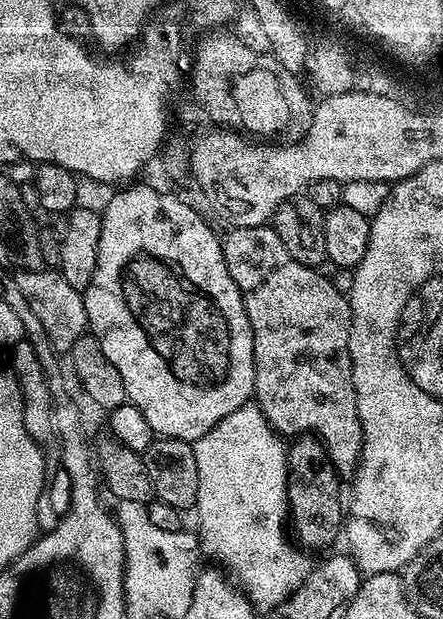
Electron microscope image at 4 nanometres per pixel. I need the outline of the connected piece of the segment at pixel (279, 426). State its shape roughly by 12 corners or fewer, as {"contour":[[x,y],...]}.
{"contour":[[273,226],[231,227],[256,407],[362,456],[350,302]]}

